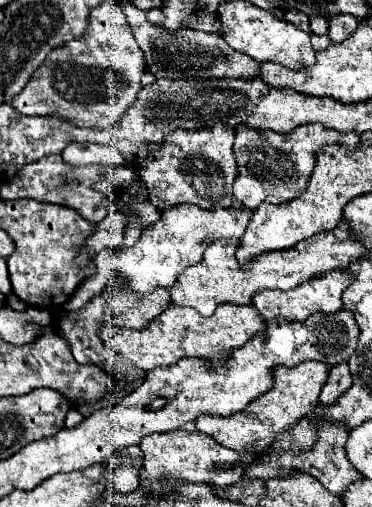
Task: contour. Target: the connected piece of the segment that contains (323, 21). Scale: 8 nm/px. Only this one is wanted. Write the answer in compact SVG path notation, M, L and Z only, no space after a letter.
M314 16L310 18L310 28L312 28L312 34L328 34L328 18L324 16Z

